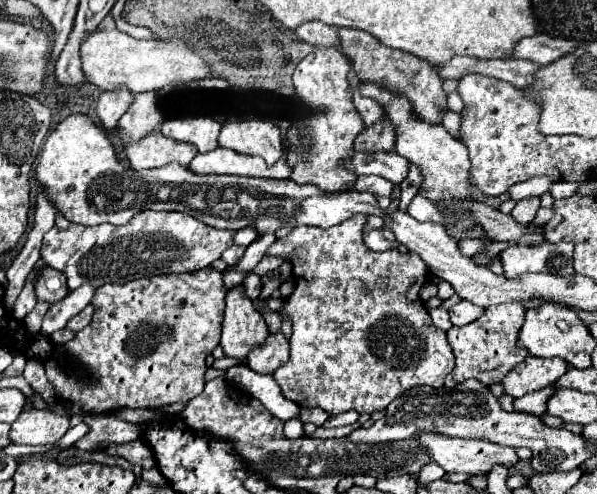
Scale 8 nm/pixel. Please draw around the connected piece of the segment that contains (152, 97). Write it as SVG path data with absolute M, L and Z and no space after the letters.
M139 93L135 95L131 109L119 119L117 129L125 141L135 143L159 129L161 123L163 115L157 107L157 93Z

